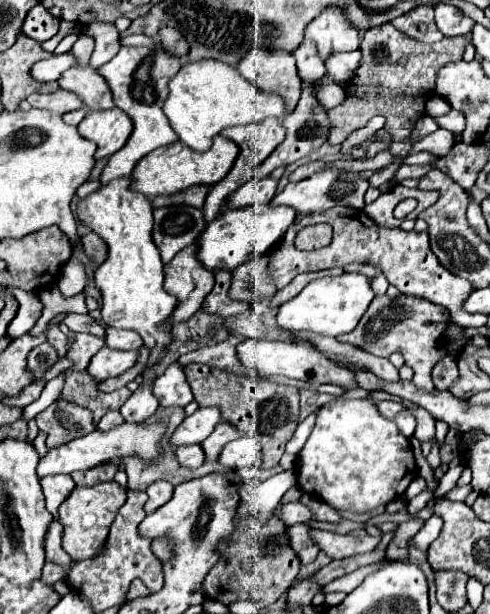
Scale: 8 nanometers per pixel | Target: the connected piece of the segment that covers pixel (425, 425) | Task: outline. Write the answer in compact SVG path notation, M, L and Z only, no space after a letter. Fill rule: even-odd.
M413 405L409 407L411 413L415 415L417 419L417 429L415 429L415 437L419 441L435 441L435 419L421 407Z

